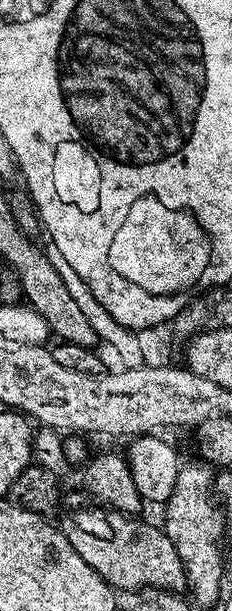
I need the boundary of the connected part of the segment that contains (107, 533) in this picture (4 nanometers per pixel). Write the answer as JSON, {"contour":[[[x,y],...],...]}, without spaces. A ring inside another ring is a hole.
{"contour":[[[81,492],[64,497],[64,507],[59,514],[59,528],[73,550],[80,554],[93,570],[111,588],[131,592],[141,585],[148,589],[163,589],[182,593],[187,586],[186,572],[177,548],[160,525],[141,522],[126,513],[88,504],[88,497]],[[85,504],[89,506],[84,506]]]}

